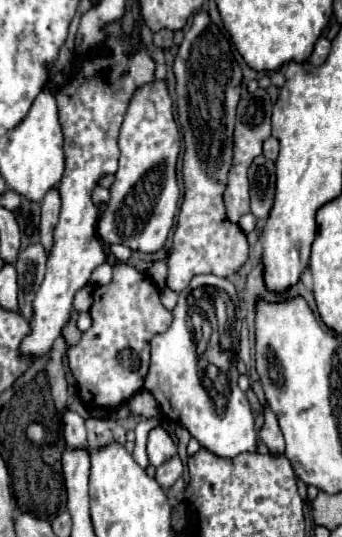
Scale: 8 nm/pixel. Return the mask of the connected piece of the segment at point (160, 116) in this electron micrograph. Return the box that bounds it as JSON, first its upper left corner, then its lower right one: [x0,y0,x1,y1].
[99,81,181,251]

